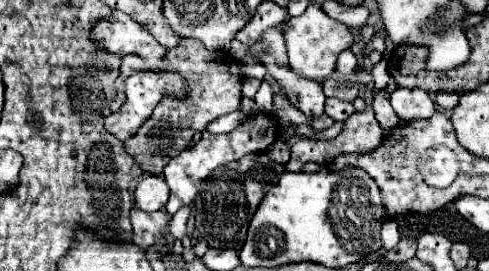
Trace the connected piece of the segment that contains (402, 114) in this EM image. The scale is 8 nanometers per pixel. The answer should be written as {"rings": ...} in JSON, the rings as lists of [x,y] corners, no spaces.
{"rings":[[[397,88],[391,96],[391,106],[401,120],[427,120],[435,114],[437,106],[433,98],[419,88]]]}

